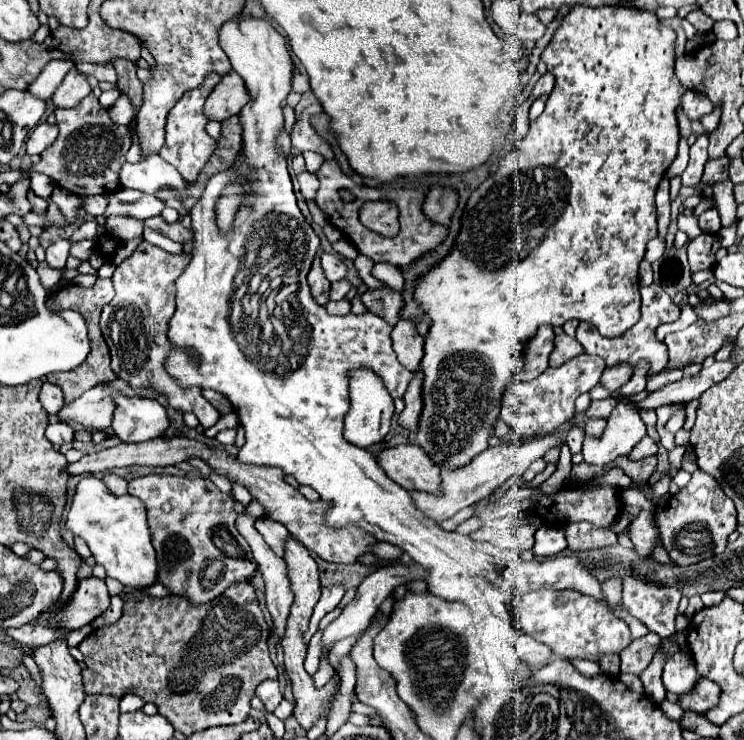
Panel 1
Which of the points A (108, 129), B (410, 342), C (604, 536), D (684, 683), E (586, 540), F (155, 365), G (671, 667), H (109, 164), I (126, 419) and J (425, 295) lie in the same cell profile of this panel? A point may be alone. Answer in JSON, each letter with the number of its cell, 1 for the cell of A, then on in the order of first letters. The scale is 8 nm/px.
{"A":1,"B":2,"C":3,"D":4,"E":3,"F":5,"G":4,"H":1,"I":6,"J":7}

